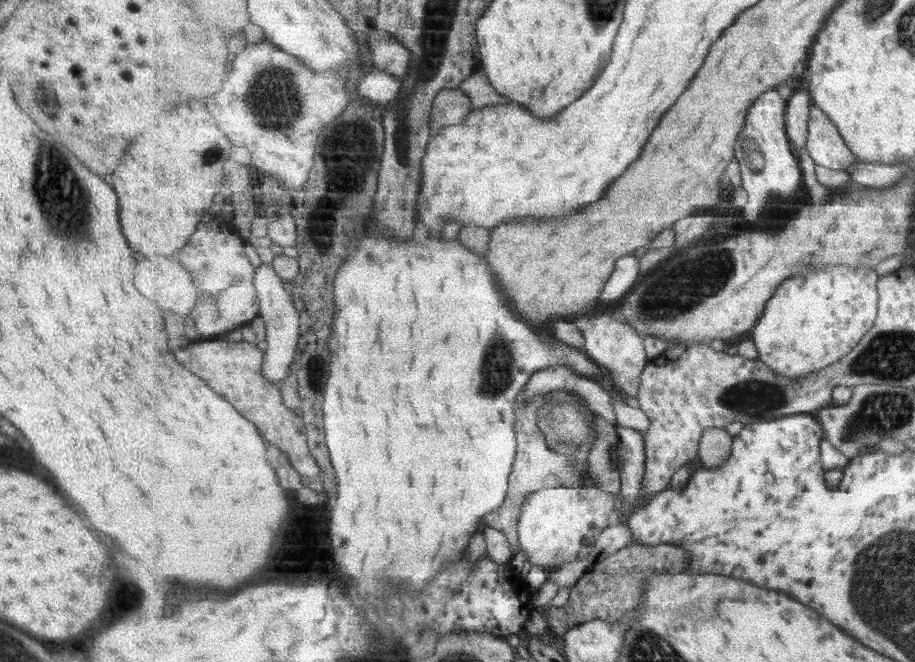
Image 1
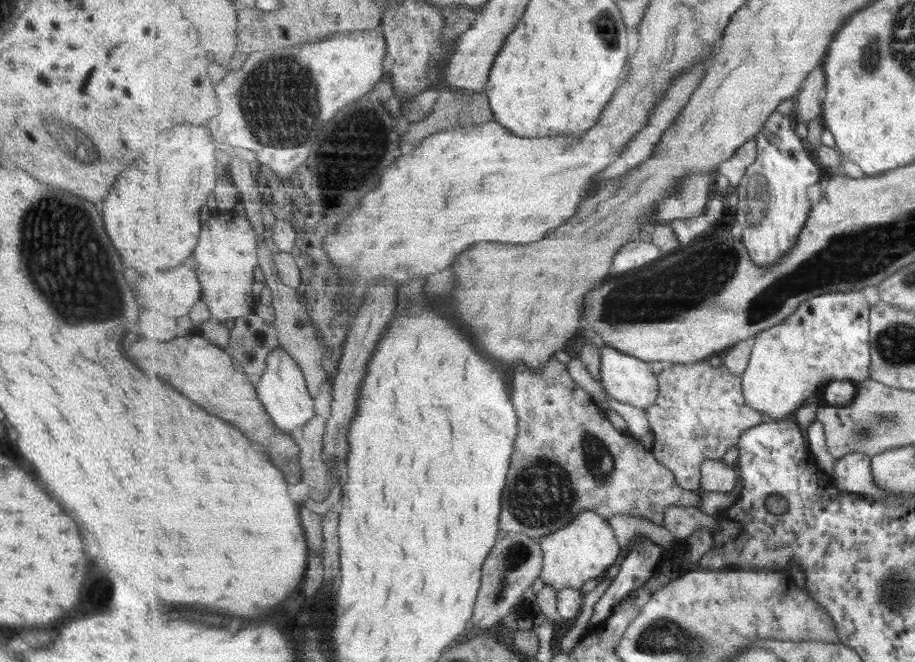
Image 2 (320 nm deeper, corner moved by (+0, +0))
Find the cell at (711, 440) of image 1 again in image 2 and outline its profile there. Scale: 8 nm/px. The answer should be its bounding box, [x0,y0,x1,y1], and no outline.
[700,460,737,493]

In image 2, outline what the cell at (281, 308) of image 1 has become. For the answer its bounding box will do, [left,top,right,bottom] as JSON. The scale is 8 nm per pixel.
[257,346,315,432]

